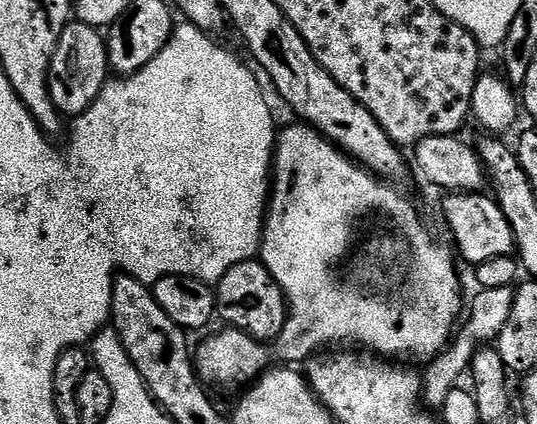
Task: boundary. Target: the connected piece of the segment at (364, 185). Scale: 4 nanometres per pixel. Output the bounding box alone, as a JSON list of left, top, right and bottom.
[260,122,464,362]

